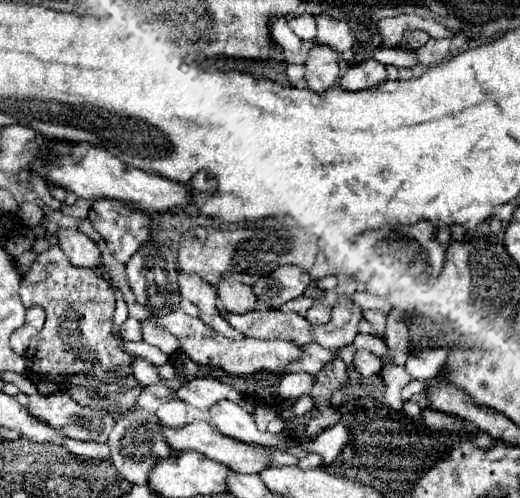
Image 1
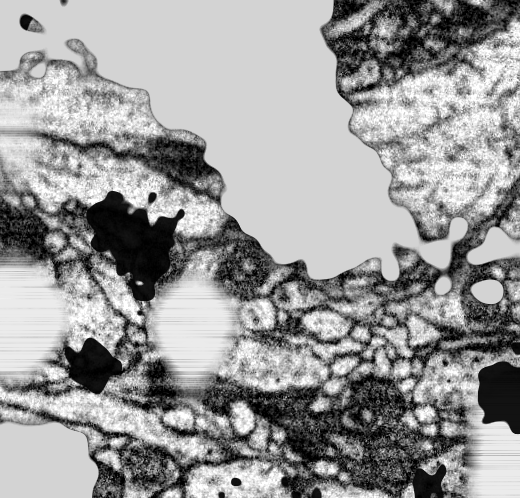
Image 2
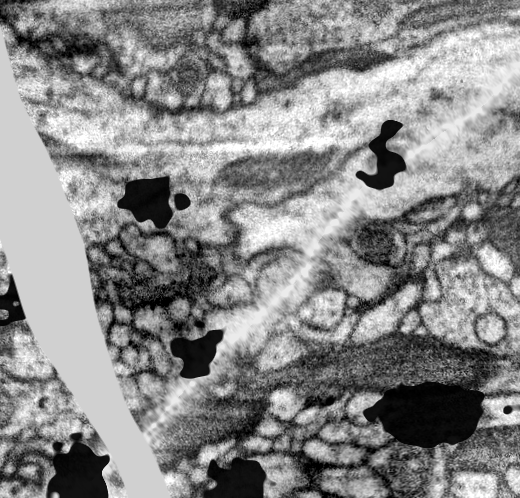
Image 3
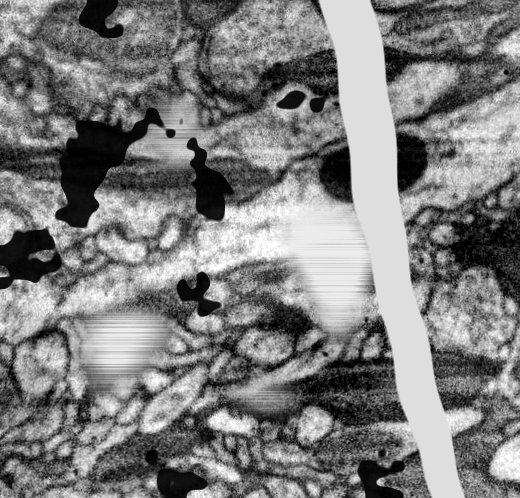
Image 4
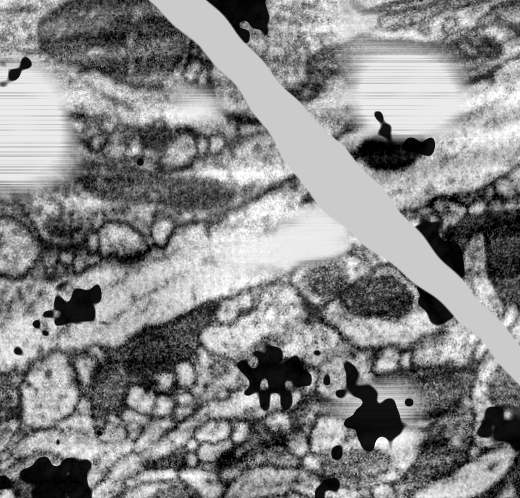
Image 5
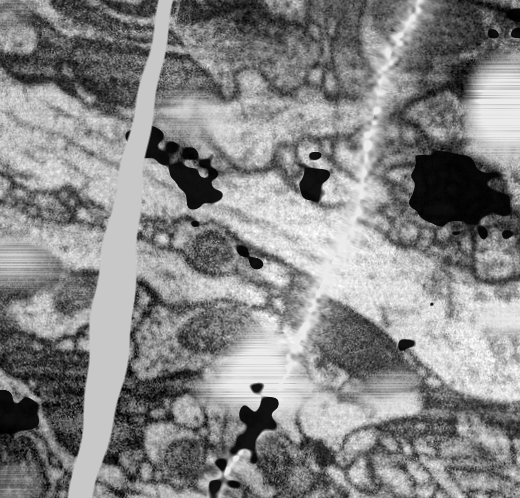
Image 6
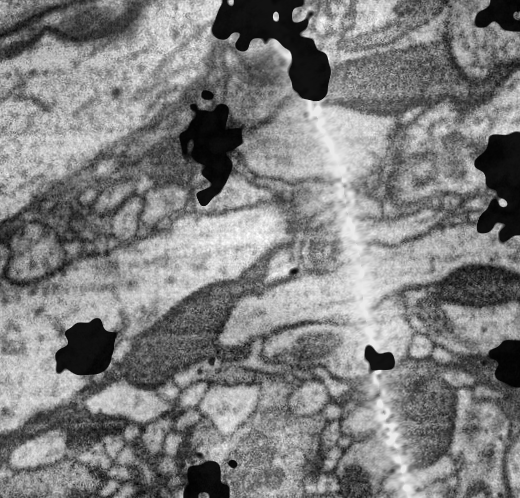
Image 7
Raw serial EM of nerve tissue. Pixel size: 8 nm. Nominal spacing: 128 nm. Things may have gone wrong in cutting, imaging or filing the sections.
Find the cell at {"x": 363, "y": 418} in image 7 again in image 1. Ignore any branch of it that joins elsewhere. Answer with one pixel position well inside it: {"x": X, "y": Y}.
{"x": 172, "y": 413}

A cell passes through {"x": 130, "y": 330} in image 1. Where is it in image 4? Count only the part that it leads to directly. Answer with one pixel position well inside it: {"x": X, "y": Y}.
{"x": 372, "y": 351}

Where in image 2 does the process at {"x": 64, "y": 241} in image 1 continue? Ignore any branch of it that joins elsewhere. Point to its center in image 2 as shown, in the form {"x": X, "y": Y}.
{"x": 111, "y": 278}

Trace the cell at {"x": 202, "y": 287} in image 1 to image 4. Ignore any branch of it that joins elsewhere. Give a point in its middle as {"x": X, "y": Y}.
{"x": 264, "y": 347}

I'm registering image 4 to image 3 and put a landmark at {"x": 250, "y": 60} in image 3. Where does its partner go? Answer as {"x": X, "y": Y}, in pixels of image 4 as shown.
{"x": 211, "y": 67}

